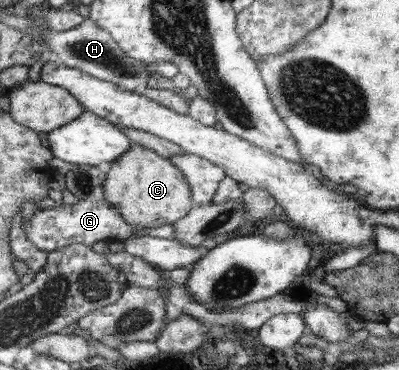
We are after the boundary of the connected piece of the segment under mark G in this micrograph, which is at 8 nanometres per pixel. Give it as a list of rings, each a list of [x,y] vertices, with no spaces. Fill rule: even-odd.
[[[87,200],[81,201],[75,205],[64,205],[53,207],[52,209],[38,209],[25,226],[28,239],[33,242],[33,246],[41,248],[48,254],[59,251],[61,248],[73,246],[73,244],[85,244],[93,246],[95,242],[115,242],[119,240],[130,239],[134,236],[135,230],[139,227],[127,223],[121,212],[115,208],[110,201],[105,200]]]

